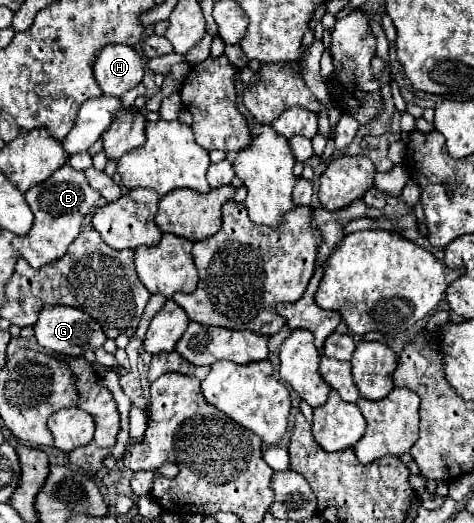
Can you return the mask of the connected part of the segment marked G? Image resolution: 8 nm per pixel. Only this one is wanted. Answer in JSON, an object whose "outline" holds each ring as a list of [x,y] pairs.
{"outline":[[[47,306],[39,312],[39,320],[33,326],[35,330],[35,338],[39,342],[39,346],[43,346],[49,352],[55,354],[65,354],[65,356],[81,356],[85,350],[95,350],[99,346],[103,346],[103,342],[107,340],[103,328],[99,322],[91,320],[91,316],[87,316],[83,310],[79,308],[71,308],[71,306]]]}

